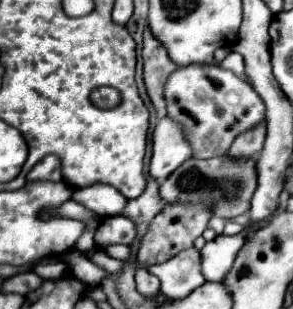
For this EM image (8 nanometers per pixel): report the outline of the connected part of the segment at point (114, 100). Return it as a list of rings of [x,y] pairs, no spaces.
[[[101,87],[101,89],[95,89],[93,93],[95,95],[91,95],[91,99],[101,109],[113,109],[121,103],[121,93],[113,87]]]

